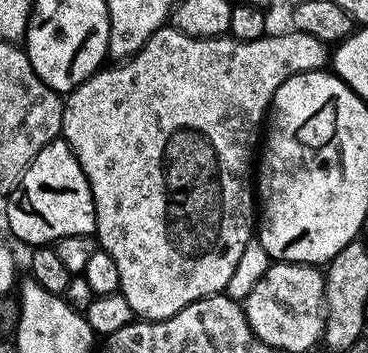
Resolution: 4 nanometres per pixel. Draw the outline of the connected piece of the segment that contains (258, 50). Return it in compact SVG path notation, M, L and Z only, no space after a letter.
M169 25L154 33L154 37L150 37L148 44L137 55L119 65L112 65L116 67L109 66L97 71L78 90L67 96L62 139L70 145L90 181L96 206L95 238L103 251L114 257L118 274L122 276L120 294L126 297L126 301L130 301L130 309L134 309L137 320L149 323L166 321L170 317L178 317L182 309L198 301L225 294L248 246L254 243L254 191L253 188L252 191L248 188L248 174L251 171L253 174L258 144L261 142L274 97L278 89L286 85L286 81L290 81L290 77L304 75L308 71L323 71L330 63L329 48L322 41L306 37L306 33L298 33L294 29L289 30L289 35L274 35L249 43L240 43L231 37L195 39Z

